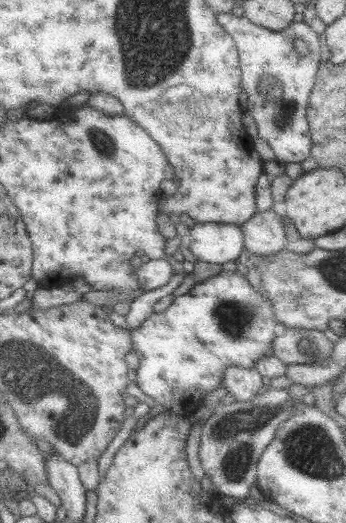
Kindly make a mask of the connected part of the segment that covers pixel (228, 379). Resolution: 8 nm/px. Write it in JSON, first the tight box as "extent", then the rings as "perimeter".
{"extent":[222,365,265,401],"perimeter":[[[234,365],[227,368],[222,385],[228,393],[236,397],[237,401],[253,401],[265,385],[263,379],[265,376],[256,367]]]}

